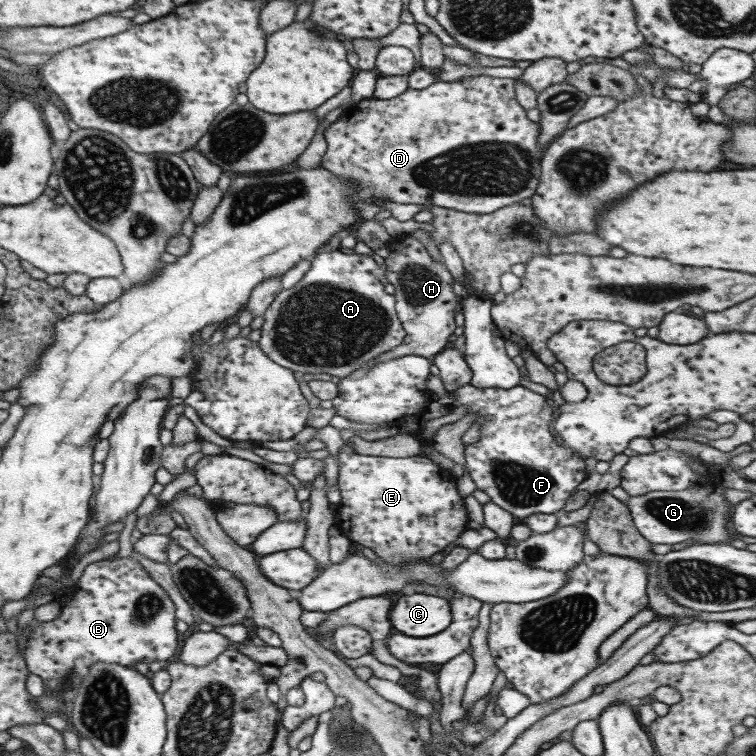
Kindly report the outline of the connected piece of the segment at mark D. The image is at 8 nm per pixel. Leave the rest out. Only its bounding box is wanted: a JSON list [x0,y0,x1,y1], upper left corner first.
[321,75,544,214]

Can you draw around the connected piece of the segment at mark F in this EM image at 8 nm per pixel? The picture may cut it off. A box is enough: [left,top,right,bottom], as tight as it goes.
[449,384,587,521]

